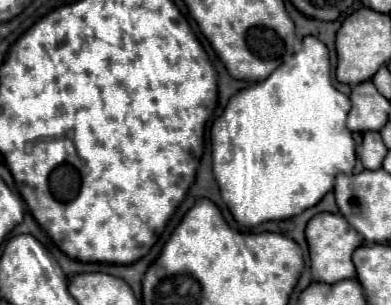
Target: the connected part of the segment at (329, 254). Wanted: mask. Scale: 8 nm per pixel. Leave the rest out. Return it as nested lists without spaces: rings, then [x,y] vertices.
[[[319,213],[315,215],[305,231],[307,245],[309,245],[309,257],[311,257],[311,273],[315,281],[319,283],[335,283],[341,279],[353,279],[355,277],[355,265],[351,261],[351,255],[357,247],[363,245],[363,237],[347,225],[343,215],[333,215],[333,213]]]

